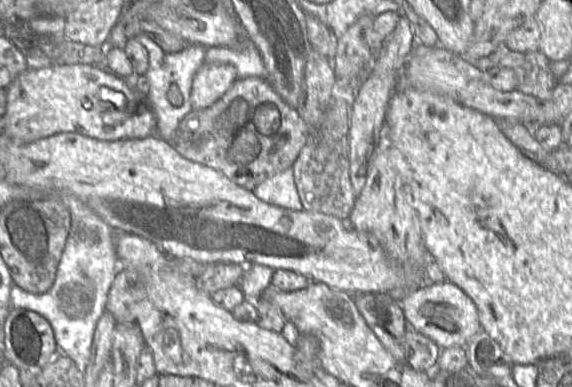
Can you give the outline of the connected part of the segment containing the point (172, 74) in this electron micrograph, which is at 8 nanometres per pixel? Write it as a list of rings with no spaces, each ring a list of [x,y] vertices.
[[[138,35],[135,37],[148,52],[148,69],[145,73],[149,82],[147,101],[157,118],[157,135],[169,141],[182,119],[192,110],[191,88],[196,72],[203,65],[206,47],[190,44],[179,52],[164,52],[153,40]]]

